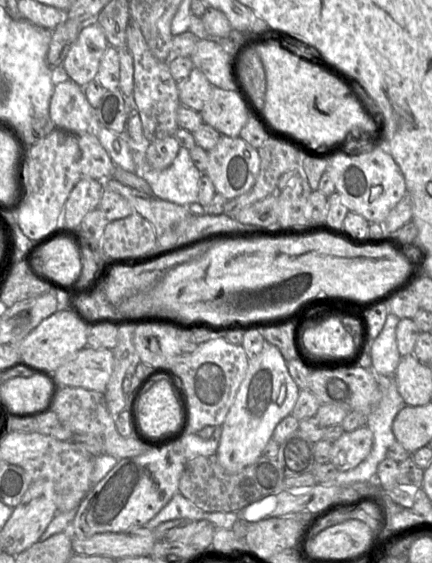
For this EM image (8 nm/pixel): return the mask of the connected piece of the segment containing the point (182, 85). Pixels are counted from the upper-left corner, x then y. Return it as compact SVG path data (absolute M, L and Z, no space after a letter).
M195 67L190 74L177 82L180 103L201 112L210 100L213 86L206 76Z

